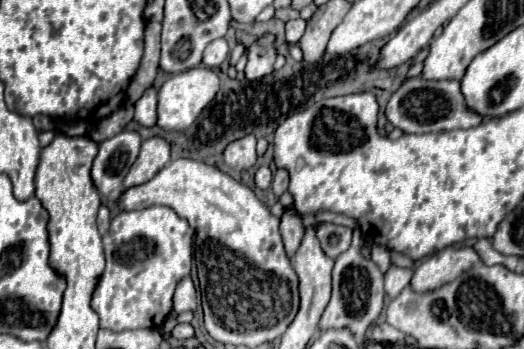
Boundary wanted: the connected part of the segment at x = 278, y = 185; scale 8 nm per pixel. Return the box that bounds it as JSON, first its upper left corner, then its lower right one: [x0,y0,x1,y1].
[272,168,288,196]

